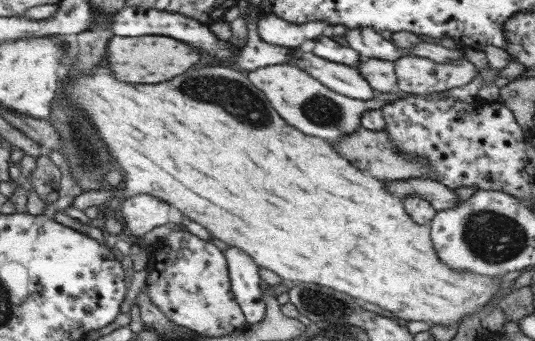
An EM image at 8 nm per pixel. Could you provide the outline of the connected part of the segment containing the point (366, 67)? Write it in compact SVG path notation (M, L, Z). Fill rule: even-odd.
M365 57L355 68L360 71L360 74L370 83L374 90L380 92L398 90L395 63L392 61Z

